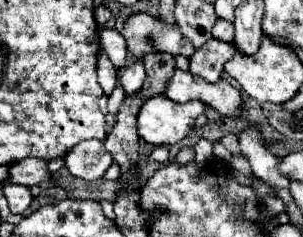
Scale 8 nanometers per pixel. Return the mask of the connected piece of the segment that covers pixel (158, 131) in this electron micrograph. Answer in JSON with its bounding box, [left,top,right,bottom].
[137,95,205,145]

